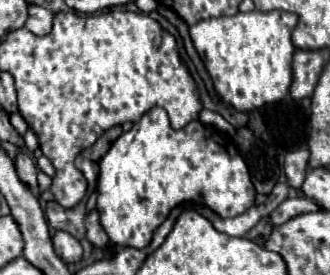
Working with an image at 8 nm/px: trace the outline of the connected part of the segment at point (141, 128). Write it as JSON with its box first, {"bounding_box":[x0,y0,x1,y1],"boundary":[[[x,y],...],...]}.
{"bounding_box":[98,108,256,248],"boundary":[[[162,108],[146,112],[128,132],[124,132],[100,160],[98,180],[98,212],[102,226],[116,246],[144,248],[152,240],[154,230],[166,220],[170,210],[184,200],[194,200],[208,206],[220,218],[234,218],[244,214],[256,200],[256,190],[250,182],[248,166],[238,154],[236,146],[222,140],[220,134],[208,130],[200,120],[190,122],[182,130],[170,128],[168,116]]]}

